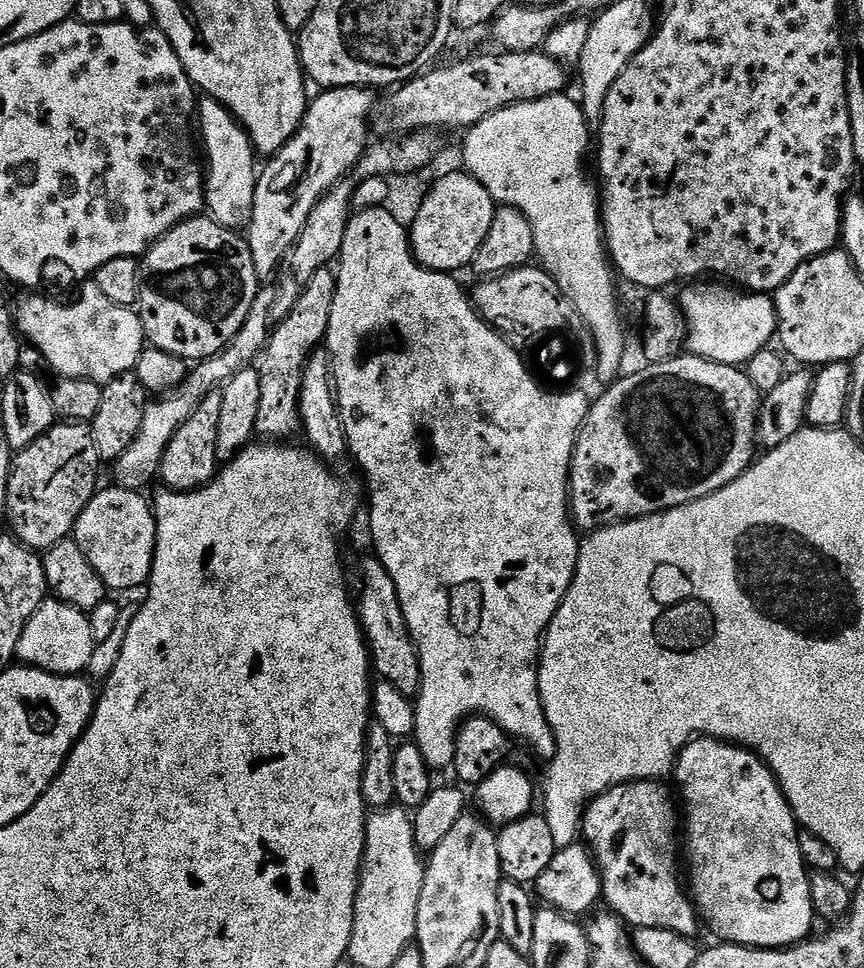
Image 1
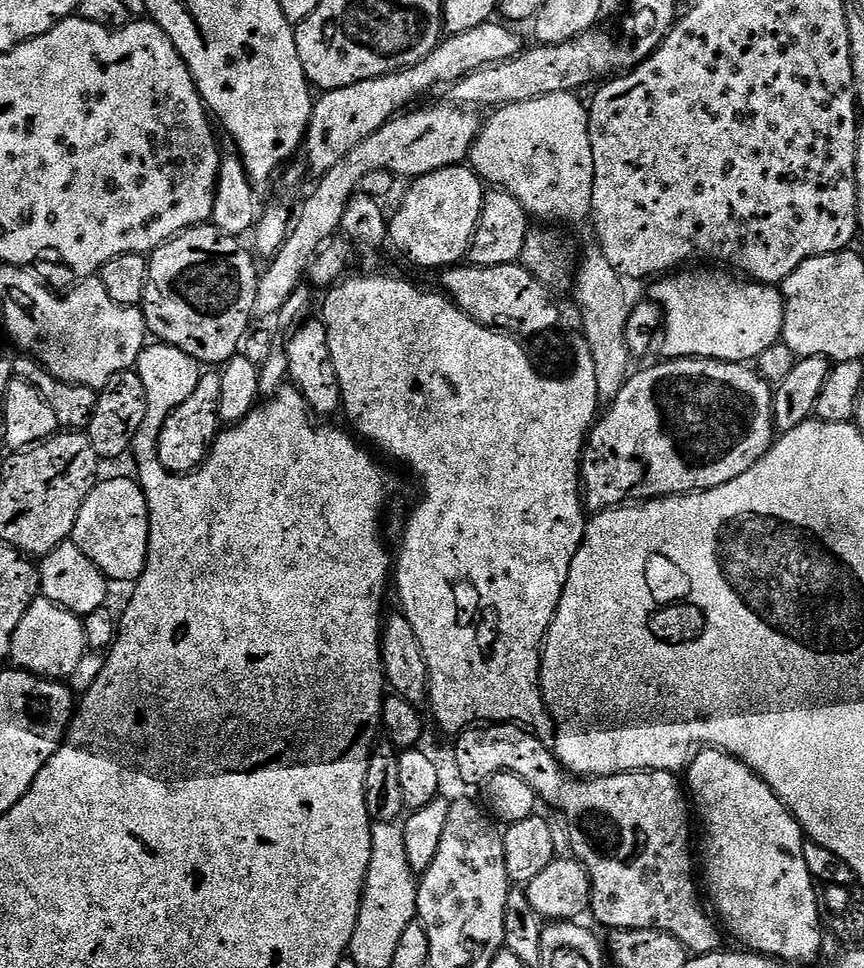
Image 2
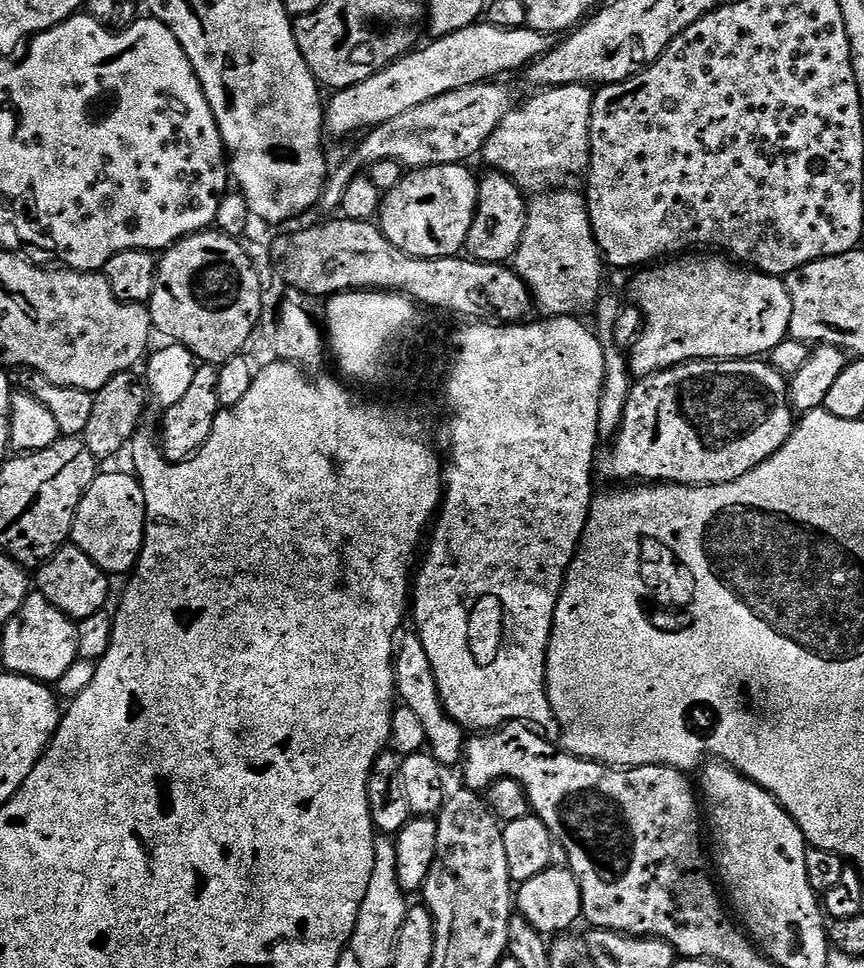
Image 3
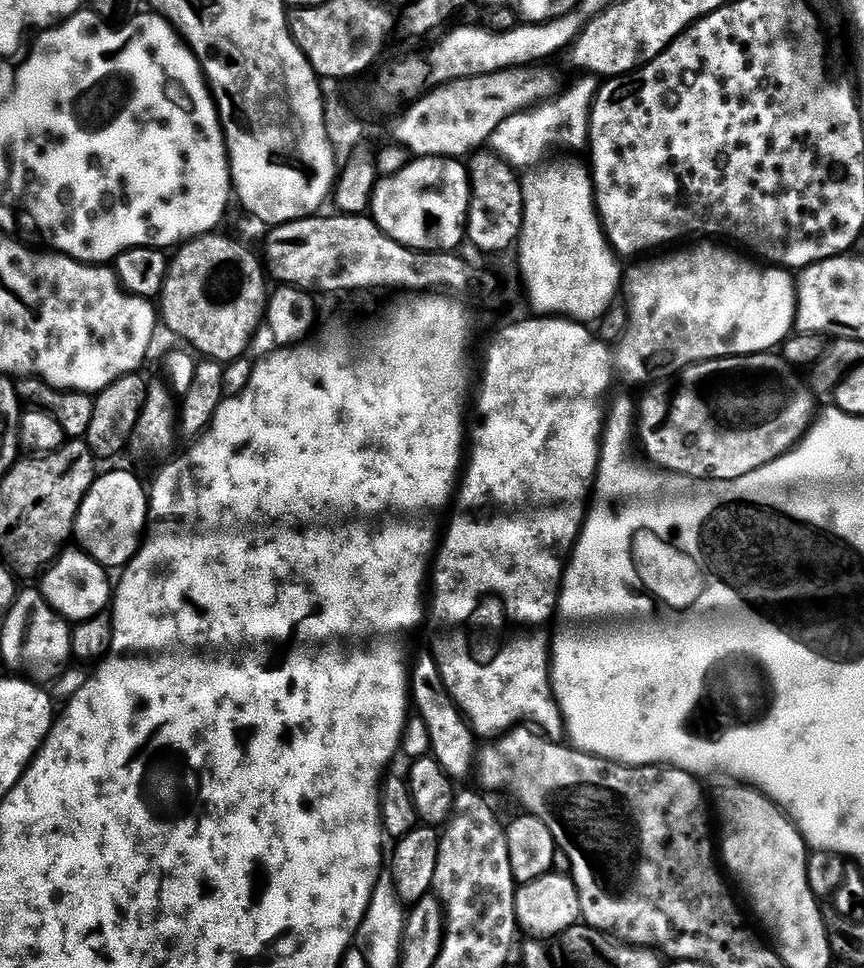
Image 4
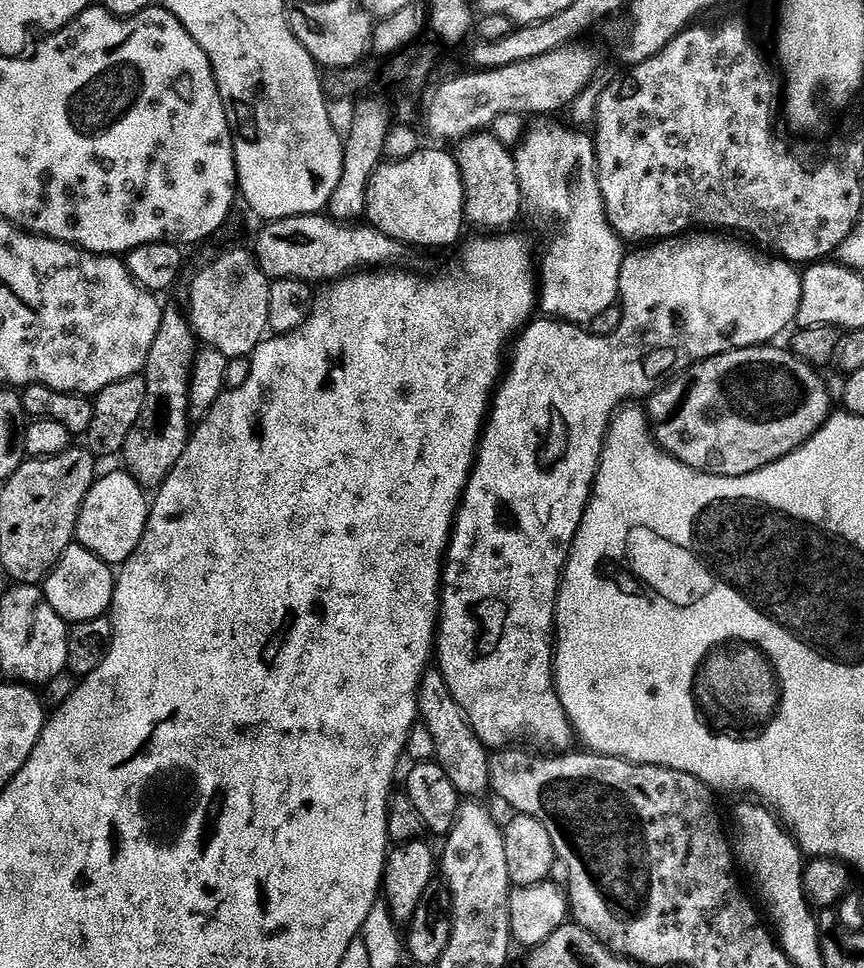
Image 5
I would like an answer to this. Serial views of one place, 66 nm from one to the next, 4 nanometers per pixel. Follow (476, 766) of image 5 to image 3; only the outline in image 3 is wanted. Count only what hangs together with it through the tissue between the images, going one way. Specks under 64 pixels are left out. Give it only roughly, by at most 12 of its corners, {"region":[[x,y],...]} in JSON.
{"region":[[419,635],[394,656],[399,697],[418,714],[430,752],[464,759],[465,729],[444,709]]}

